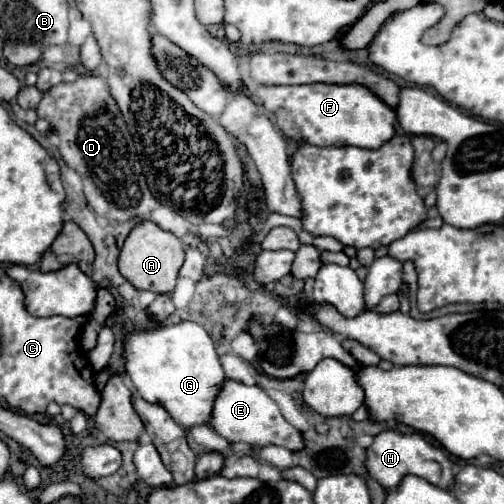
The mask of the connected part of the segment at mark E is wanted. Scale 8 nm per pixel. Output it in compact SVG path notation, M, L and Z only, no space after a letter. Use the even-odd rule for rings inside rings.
M226 381L222 393L218 395L216 403L214 403L214 413L212 413L212 421L210 427L222 435L224 439L228 439L230 443L248 443L250 447L266 447L266 445L278 445L284 447L288 451L302 451L304 449L304 437L302 433L290 425L278 405L264 393L264 389L256 387L256 385L242 385L236 381Z

